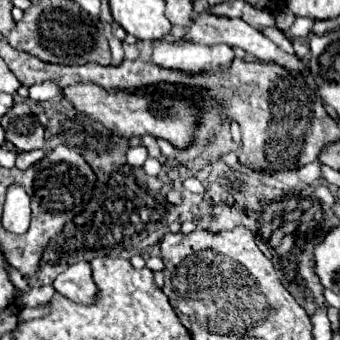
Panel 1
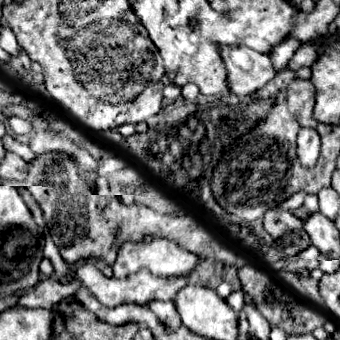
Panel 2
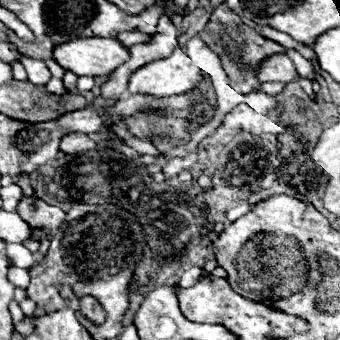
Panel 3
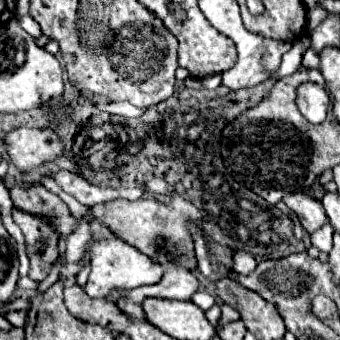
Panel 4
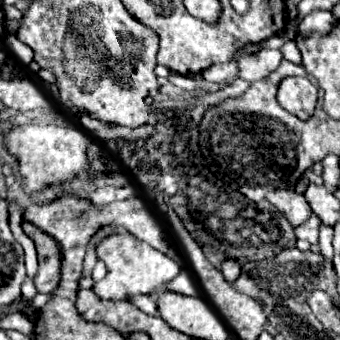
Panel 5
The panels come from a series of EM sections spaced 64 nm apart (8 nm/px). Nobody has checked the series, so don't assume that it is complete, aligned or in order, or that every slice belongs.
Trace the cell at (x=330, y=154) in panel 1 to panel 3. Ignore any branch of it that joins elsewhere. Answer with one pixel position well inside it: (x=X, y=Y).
(x=278, y=67)

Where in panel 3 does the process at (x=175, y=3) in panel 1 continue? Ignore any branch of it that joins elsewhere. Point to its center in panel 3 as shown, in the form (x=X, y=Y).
(x=129, y=38)

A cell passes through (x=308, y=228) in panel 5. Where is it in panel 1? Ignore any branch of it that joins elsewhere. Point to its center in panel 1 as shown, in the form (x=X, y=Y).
(x=4, y=101)

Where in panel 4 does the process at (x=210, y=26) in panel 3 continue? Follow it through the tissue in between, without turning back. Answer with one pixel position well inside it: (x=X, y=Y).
(x=42, y=244)

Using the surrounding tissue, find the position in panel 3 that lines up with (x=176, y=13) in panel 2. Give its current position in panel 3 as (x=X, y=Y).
(x=245, y=336)

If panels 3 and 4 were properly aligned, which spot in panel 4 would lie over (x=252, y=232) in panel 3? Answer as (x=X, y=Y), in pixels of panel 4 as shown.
(x=136, y=87)

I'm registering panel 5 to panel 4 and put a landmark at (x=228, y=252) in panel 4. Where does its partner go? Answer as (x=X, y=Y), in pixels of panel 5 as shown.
(x=210, y=252)

